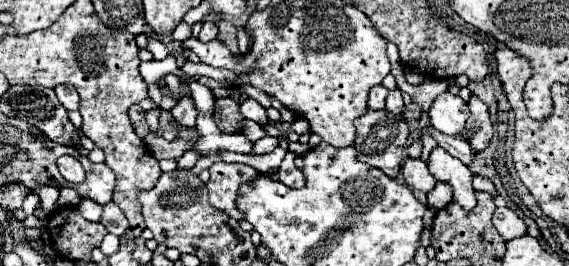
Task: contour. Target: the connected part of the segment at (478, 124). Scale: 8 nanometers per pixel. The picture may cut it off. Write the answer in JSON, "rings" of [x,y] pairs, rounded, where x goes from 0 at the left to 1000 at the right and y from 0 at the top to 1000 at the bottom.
{"rings":[[[828,361],[824,414],[828,436],[821,451],[821,496],[824,496],[821,534],[831,556],[831,571],[845,571],[859,549],[859,526],[866,511],[866,459],[856,391],[845,383],[838,361]]]}

